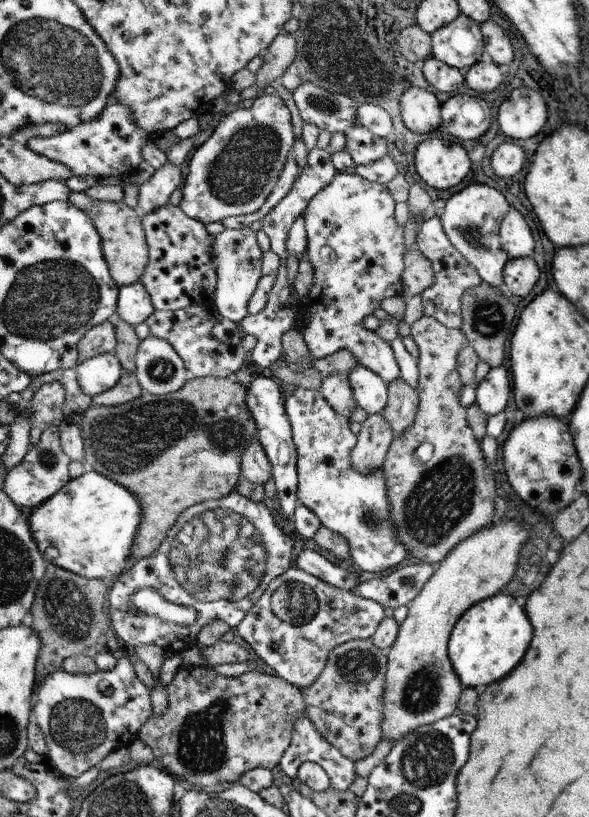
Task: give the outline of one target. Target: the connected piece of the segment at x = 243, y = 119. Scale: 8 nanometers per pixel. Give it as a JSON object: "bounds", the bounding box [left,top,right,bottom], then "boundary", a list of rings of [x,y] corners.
{"bounds":[179,92,295,223],"boundary":[[[262,92],[254,98],[250,108],[222,114],[212,136],[188,162],[179,208],[188,217],[203,223],[257,212],[278,184],[286,152],[295,146],[292,118],[280,95]]]}

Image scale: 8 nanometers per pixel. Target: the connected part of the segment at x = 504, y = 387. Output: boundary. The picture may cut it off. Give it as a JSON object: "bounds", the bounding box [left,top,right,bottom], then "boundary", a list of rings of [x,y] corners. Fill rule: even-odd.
{"bounds":[475,365,511,418],"boundary":[[[501,365],[491,369],[475,390],[475,404],[487,418],[503,412],[511,392],[511,381],[508,380],[506,368]]]}

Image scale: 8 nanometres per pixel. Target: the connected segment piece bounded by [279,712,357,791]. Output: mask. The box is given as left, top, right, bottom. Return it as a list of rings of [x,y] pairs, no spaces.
[[[304,712],[304,715],[300,716],[299,721],[295,724],[291,747],[287,749],[279,765],[285,774],[285,779],[290,781],[297,778],[299,769],[308,761],[318,764],[329,777],[331,788],[338,791],[347,791],[353,780],[357,777],[354,762],[344,757],[334,745],[330,745],[324,736],[318,732],[316,724]]]

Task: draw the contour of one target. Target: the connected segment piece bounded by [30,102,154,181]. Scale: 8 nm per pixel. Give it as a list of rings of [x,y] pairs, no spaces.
[[[110,102],[98,118],[85,121],[54,137],[37,137],[30,141],[30,148],[52,161],[64,164],[76,177],[94,176],[97,179],[118,175],[125,181],[136,174],[137,166],[143,160],[142,146],[154,139],[133,124],[131,111],[118,102]]]

